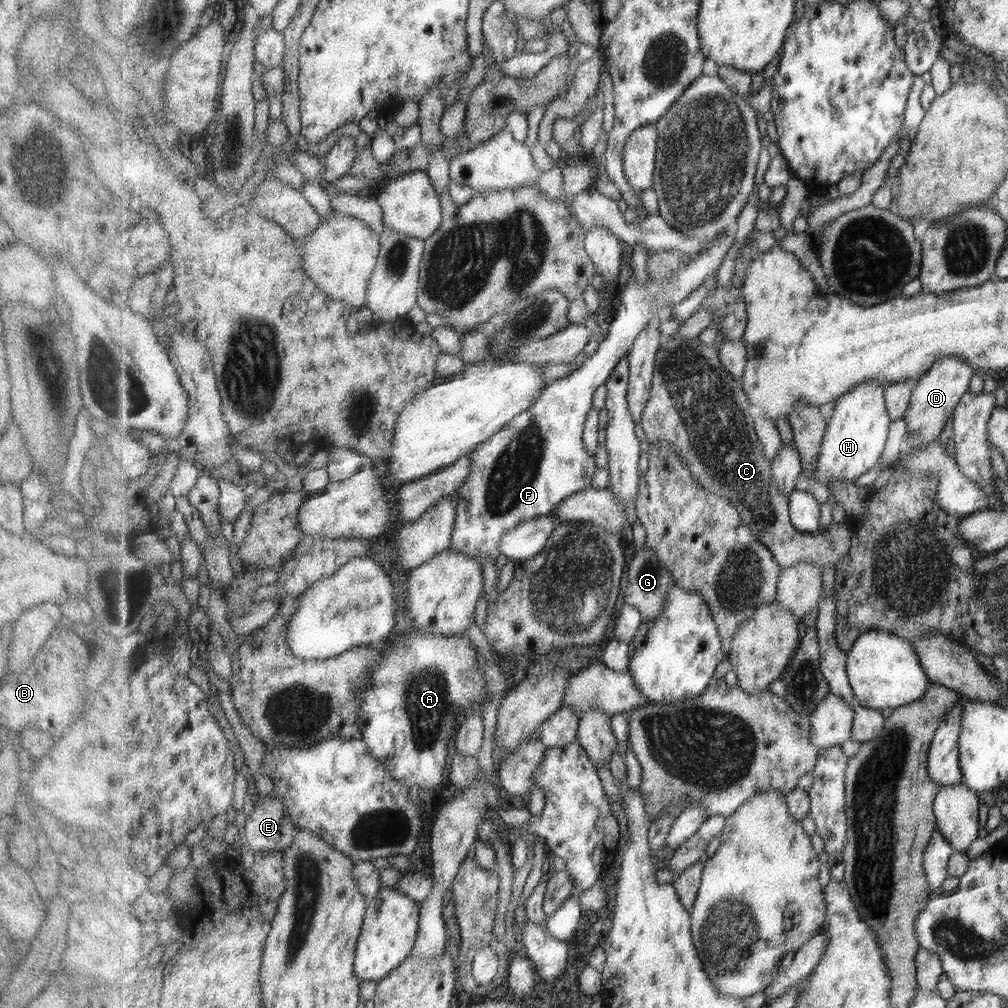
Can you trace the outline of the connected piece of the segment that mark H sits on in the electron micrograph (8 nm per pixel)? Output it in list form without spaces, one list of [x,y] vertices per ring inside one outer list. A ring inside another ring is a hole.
[[[864,382],[835,403],[834,415],[828,421],[826,437],[817,460],[816,480],[821,484],[829,486],[834,478],[855,482],[859,476],[877,466],[893,420],[887,411],[886,386],[889,384]]]

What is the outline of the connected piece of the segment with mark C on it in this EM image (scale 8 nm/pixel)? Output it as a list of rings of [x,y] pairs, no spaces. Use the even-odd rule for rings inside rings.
[[[676,333],[661,339],[650,400],[642,418],[645,440],[649,444],[671,443],[675,447],[675,454],[681,456],[699,482],[702,482],[712,493],[730,498],[754,535],[758,536],[759,541],[773,552],[782,570],[802,562],[810,562],[819,570],[823,570],[827,564],[835,566],[848,555],[853,530],[845,521],[834,524],[831,529],[819,536],[795,529],[790,517],[790,497],[784,494],[777,484],[772,470],[773,464],[763,456],[761,442],[755,432],[753,418],[756,409],[751,405],[747,392],[743,391],[740,380],[726,371],[718,352],[714,345],[703,345],[697,338],[683,338]]]

